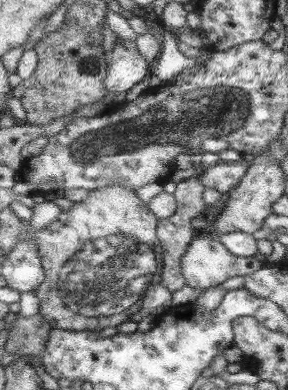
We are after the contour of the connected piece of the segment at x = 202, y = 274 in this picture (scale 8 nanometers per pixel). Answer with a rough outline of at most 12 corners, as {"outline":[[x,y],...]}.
{"outline":[[199,232],[181,264],[187,285],[205,291],[268,266],[232,254]]}

